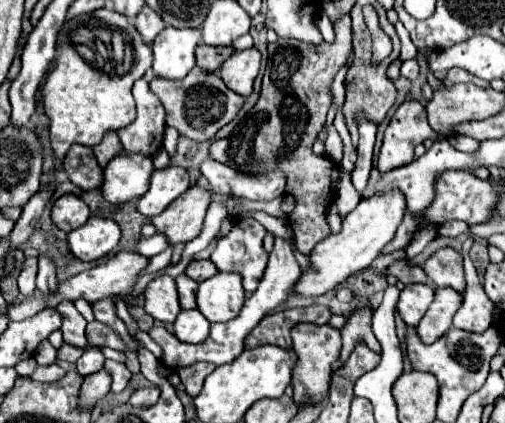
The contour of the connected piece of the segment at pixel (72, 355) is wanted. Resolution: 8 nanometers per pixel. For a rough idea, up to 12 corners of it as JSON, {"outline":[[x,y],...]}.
{"outline":[[69,346],[57,350],[57,358],[75,362],[83,350]]}

